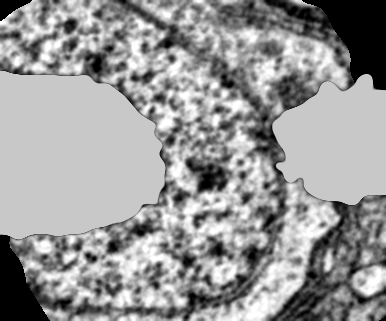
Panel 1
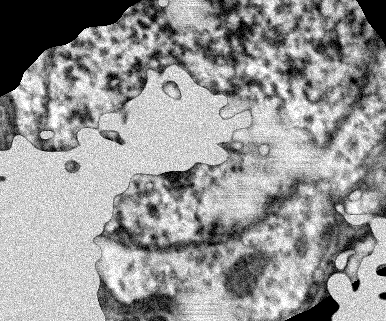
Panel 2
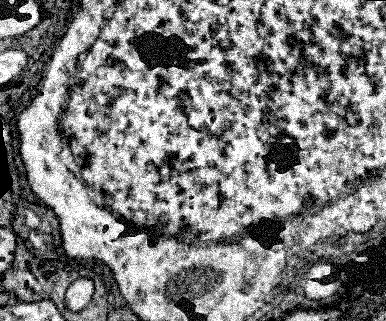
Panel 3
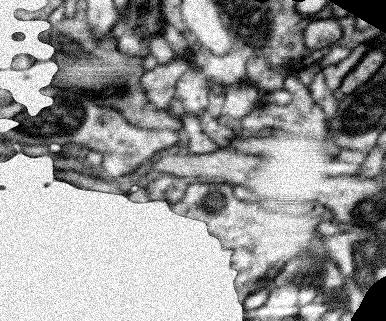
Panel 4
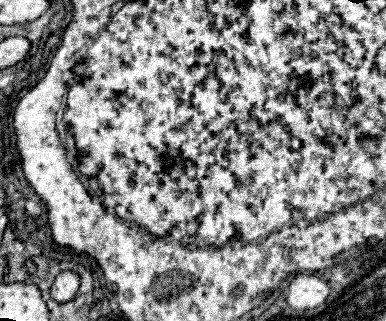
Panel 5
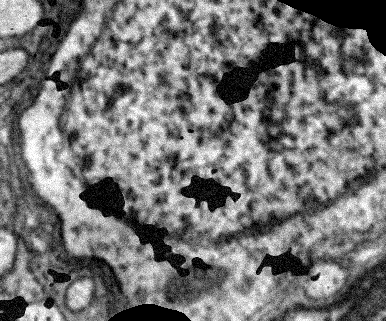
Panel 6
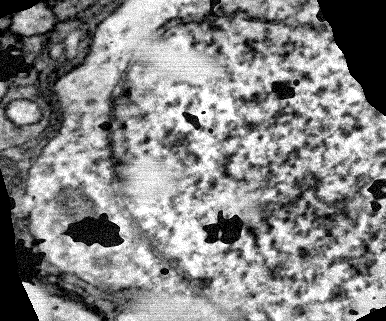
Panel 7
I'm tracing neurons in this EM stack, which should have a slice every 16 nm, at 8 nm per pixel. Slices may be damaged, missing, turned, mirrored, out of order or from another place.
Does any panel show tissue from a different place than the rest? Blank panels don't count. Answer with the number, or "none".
4

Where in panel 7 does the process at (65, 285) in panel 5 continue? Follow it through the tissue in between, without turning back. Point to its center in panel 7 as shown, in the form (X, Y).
(23, 113)

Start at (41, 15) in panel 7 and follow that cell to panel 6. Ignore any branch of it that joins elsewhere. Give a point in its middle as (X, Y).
(0, 245)

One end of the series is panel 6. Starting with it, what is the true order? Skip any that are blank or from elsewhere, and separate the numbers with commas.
6, 3, 7, 1, 2, 5

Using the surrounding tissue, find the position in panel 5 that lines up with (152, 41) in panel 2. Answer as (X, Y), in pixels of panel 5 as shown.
(224, 38)

